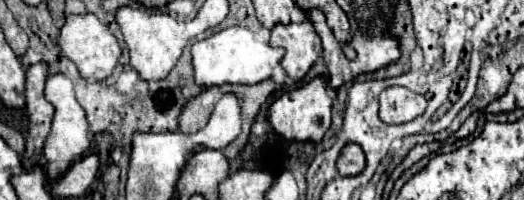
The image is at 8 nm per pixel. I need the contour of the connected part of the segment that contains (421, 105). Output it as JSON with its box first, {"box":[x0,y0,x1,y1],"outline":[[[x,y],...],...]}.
{"box":[378,86,426,124],"outline":[[[400,86],[386,88],[380,94],[378,116],[386,124],[404,124],[426,110],[426,98]]]}

